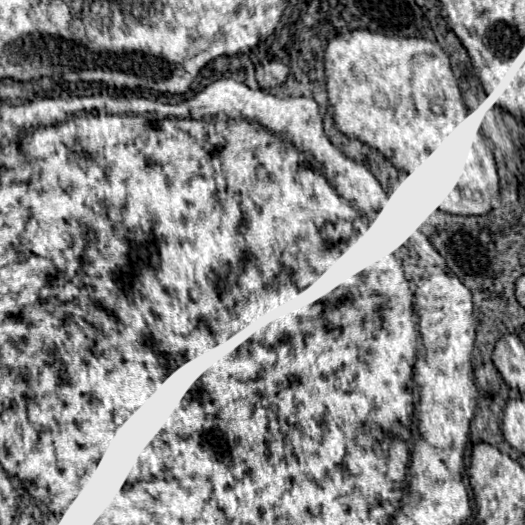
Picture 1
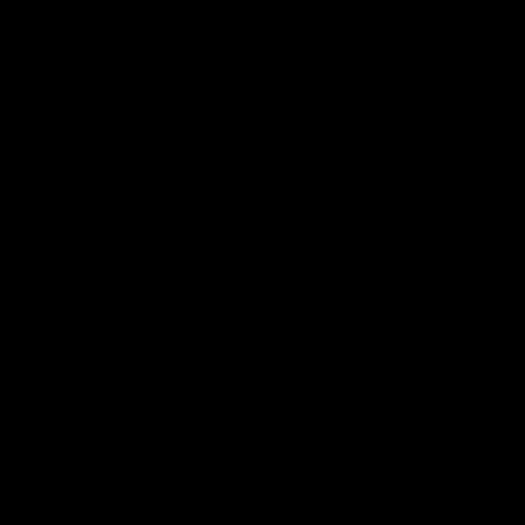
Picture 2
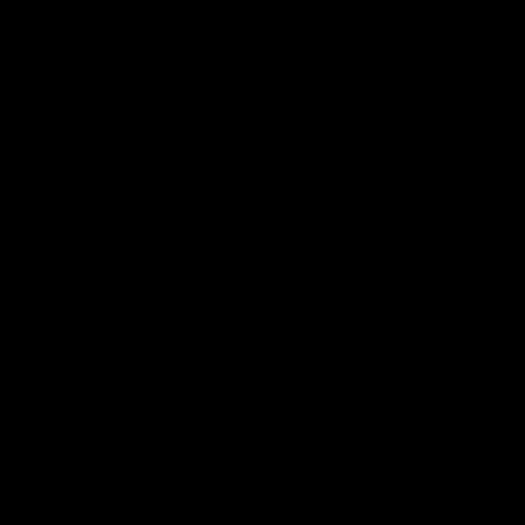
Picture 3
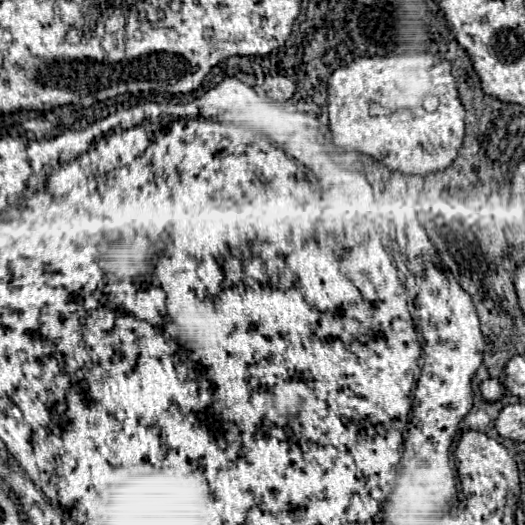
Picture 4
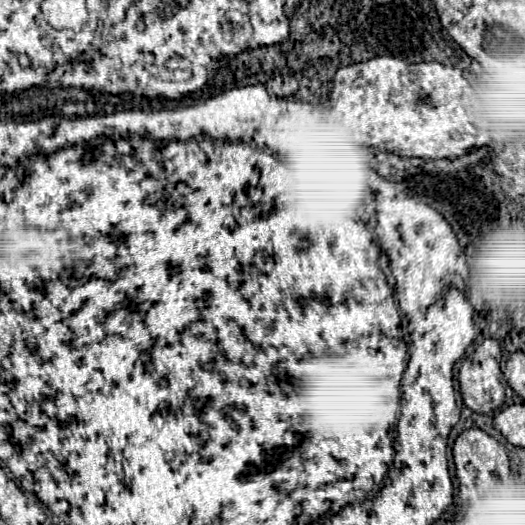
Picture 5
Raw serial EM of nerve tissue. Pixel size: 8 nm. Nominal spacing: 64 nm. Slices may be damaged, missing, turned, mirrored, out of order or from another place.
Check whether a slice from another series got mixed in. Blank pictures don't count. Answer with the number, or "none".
none

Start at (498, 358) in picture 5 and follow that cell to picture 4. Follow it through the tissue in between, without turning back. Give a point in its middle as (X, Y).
(490, 388)

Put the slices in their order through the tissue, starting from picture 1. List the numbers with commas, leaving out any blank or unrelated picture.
1, 4, 5

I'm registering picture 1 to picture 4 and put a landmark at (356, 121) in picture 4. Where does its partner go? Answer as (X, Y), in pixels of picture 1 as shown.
(358, 104)

